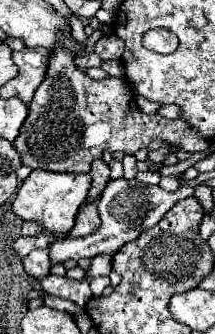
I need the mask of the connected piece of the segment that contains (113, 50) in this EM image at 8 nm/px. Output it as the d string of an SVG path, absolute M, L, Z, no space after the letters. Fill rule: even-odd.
M113 33L111 35L103 35L97 41L97 45L95 45L95 53L101 59L105 59L105 61L109 61L109 59L121 59L121 55L123 55L123 41L119 37L115 37Z

